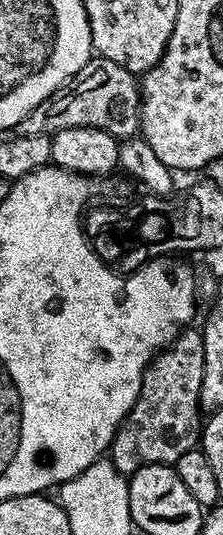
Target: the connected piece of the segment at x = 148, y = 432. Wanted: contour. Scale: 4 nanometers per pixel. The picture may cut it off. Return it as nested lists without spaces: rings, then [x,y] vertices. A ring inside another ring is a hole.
[[[186,329],[186,330],[183,330],[182,334],[179,335],[178,338],[175,339],[174,342],[171,343],[169,347],[159,351],[158,354],[155,355],[154,360],[152,362],[150,362],[150,366],[147,367],[146,372],[144,372],[142,374],[142,384],[140,385],[140,395],[138,397],[136,397],[136,403],[134,405],[132,405],[132,409],[128,413],[128,417],[120,425],[120,429],[116,433],[116,437],[114,438],[114,440],[112,442],[110,442],[108,458],[109,458],[110,462],[112,462],[116,465],[116,469],[118,470],[118,472],[120,472],[120,474],[127,476],[127,477],[133,475],[134,470],[136,470],[137,467],[140,466],[139,460],[141,460],[142,463],[168,463],[171,465],[177,465],[178,462],[180,461],[180,457],[184,457],[184,453],[188,453],[189,451],[195,450],[196,444],[199,442],[199,439],[200,439],[200,419],[199,419],[199,423],[198,423],[198,415],[200,416],[200,408],[198,405],[198,402],[200,401],[200,381],[204,381],[204,349],[202,348],[202,337],[201,337],[201,334],[199,334],[199,332],[197,330],[194,332],[194,329]],[[130,450],[134,450],[135,453],[139,455],[139,457],[140,457],[139,460],[129,459],[128,456],[122,455],[122,451],[130,451]]]

